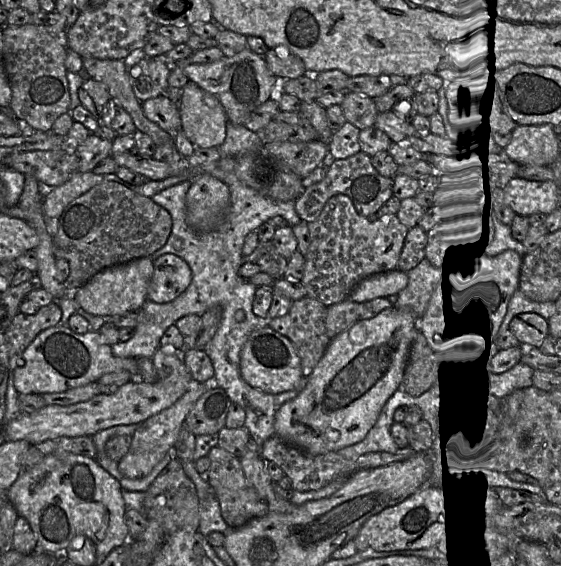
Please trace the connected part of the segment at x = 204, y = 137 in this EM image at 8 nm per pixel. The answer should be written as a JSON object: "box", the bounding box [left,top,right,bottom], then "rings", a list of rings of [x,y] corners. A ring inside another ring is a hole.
{"box":[178,80,227,148],"rings":[[[190,80],[178,103],[181,130],[195,148],[219,147],[226,137],[227,115],[218,99]]]}

